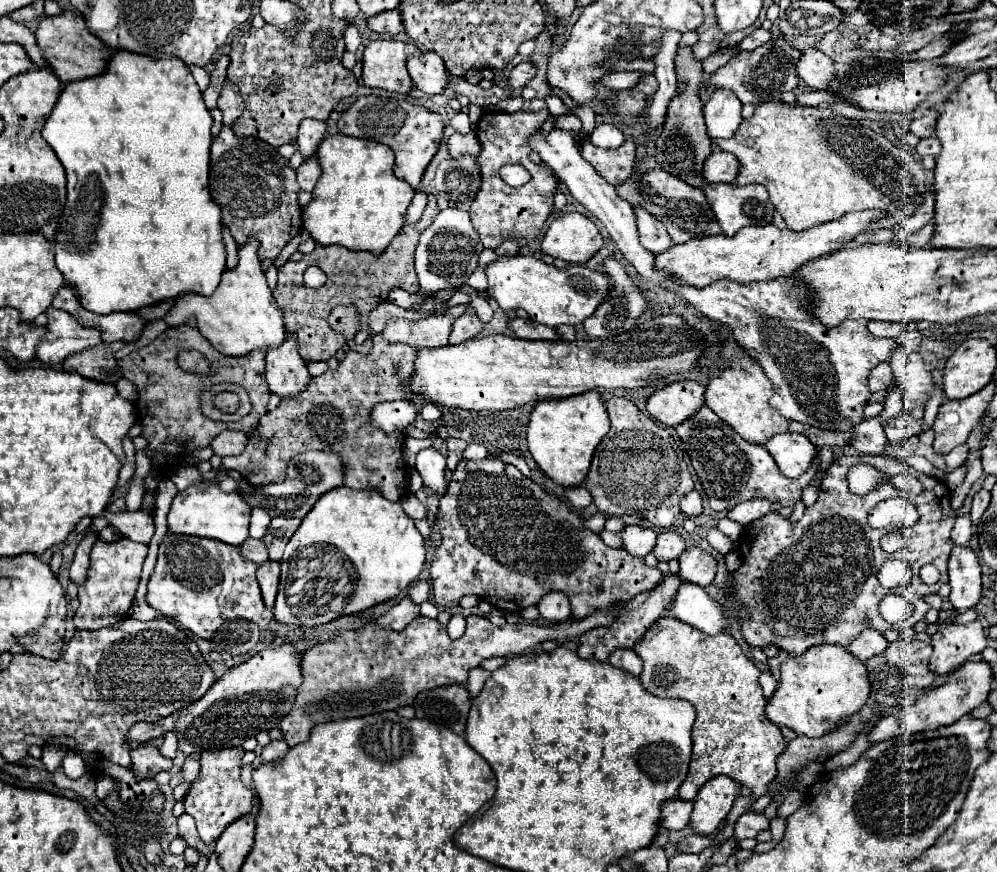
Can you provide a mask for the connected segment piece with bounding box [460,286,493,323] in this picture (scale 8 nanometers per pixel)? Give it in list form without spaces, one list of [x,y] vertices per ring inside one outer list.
[[[464,286],[464,288],[460,288],[460,290],[466,292],[466,294],[470,294],[470,298],[472,298],[470,306],[476,310],[476,316],[478,316],[483,323],[488,323],[493,316],[493,311],[492,308],[490,308],[490,304],[488,304],[488,300],[484,300],[484,298],[480,296],[480,292],[474,290],[474,288],[470,288],[470,286]]]

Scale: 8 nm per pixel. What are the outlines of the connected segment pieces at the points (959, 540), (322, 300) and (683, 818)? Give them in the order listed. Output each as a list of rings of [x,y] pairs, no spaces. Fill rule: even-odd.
[[[962,506],[958,510],[958,516],[956,516],[956,524],[952,528],[952,542],[958,544],[958,546],[968,546],[970,542],[970,536],[973,535],[972,521],[968,516],[970,508],[968,506]]]
[[[428,196],[426,210],[422,218],[416,224],[408,224],[400,230],[400,234],[388,244],[388,248],[376,258],[370,252],[352,252],[342,246],[316,246],[314,252],[302,256],[300,262],[286,262],[282,268],[278,268],[278,286],[274,290],[276,304],[284,312],[286,330],[296,332],[298,336],[298,352],[302,360],[306,362],[326,362],[328,358],[336,356],[336,352],[346,344],[346,338],[342,334],[330,334],[328,326],[328,314],[338,304],[356,304],[360,310],[360,330],[354,336],[354,342],[362,344],[370,336],[368,326],[368,314],[380,304],[388,300],[388,292],[394,288],[402,288],[410,294],[416,294],[420,290],[418,278],[414,268],[414,254],[420,232],[438,216],[436,196]],[[308,266],[320,266],[320,270],[326,274],[326,282],[320,288],[308,288],[304,286],[304,270]]]
[[[672,798],[666,800],[662,804],[662,816],[660,822],[666,830],[684,830],[690,822],[690,814],[692,814],[692,802],[684,802],[680,798]]]

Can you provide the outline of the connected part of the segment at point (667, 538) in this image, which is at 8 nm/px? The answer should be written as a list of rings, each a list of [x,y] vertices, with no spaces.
[[[662,532],[658,534],[658,544],[654,548],[654,556],[658,560],[664,560],[664,562],[670,562],[674,558],[678,558],[682,552],[684,552],[684,538],[676,532]]]

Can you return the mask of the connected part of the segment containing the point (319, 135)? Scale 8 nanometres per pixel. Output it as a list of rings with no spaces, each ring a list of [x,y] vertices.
[[[302,120],[300,124],[300,130],[298,130],[298,146],[300,146],[300,152],[304,154],[304,158],[312,156],[320,144],[320,140],[324,138],[324,130],[326,130],[326,124],[320,122],[320,120]]]

